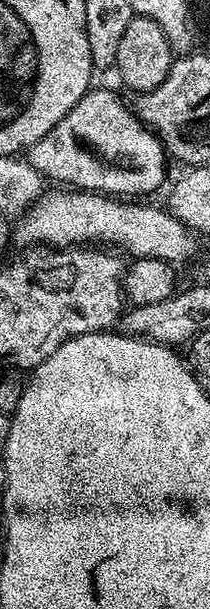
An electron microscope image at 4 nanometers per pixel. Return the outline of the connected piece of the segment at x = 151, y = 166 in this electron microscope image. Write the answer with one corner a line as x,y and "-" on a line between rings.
106,88
89,89
42,139
26,152
26,162
45,180
87,193
107,197
144,197
164,183
164,144
150,128

